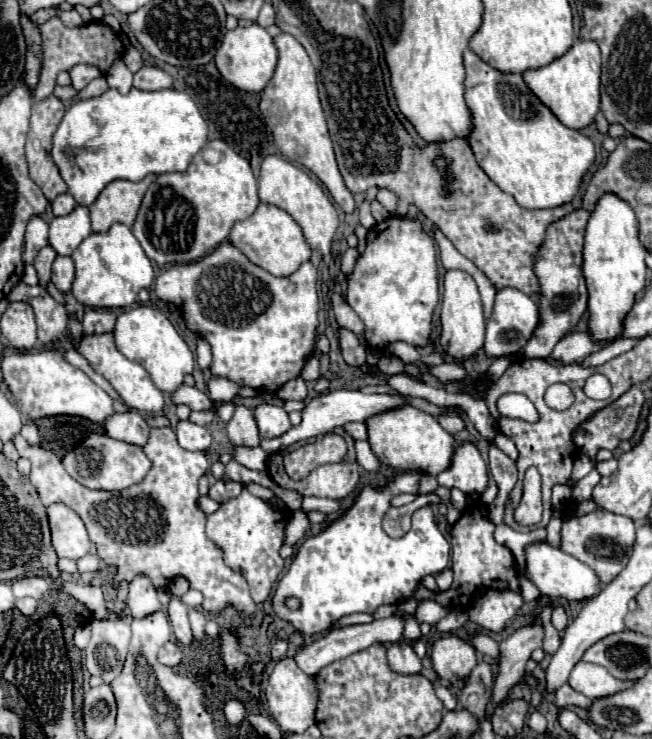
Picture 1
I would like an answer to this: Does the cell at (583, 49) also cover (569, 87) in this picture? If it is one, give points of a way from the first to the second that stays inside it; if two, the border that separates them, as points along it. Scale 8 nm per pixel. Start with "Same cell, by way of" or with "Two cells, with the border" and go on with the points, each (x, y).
Same cell, by way of (582, 77)

